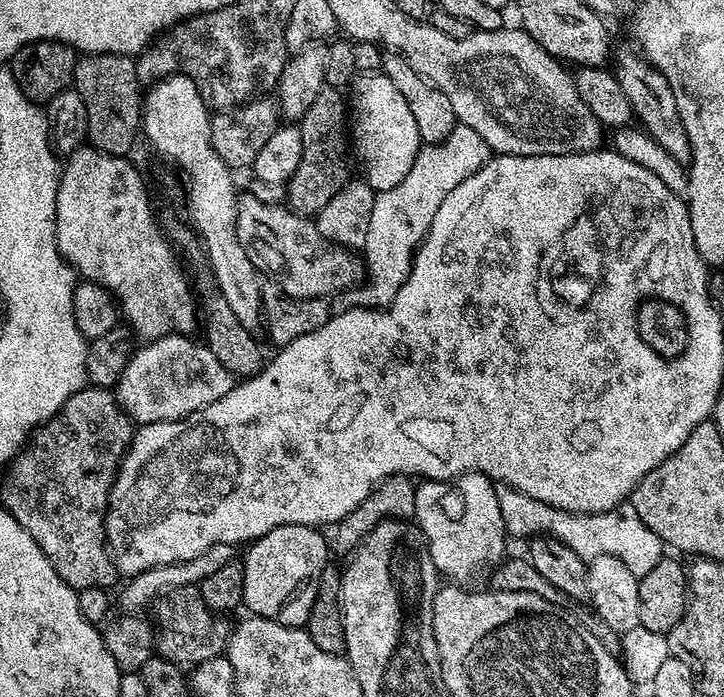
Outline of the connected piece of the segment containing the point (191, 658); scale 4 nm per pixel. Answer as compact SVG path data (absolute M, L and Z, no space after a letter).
M197 585L182 586L166 596L161 596L155 601L155 608L155 655L181 666L195 666L221 655L227 649L233 625L227 624L221 613L213 612L210 606L206 606Z

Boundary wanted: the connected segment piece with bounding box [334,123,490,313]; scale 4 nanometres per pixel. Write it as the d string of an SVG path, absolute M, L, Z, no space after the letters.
M457 123L450 138L440 144L424 144L421 147L414 158L414 166L410 166L410 174L406 174L398 186L376 193L374 210L370 210L370 230L366 230L366 242L362 249L366 282L346 292L336 293L334 308L337 313L355 308L383 310L392 305L410 274L412 259L434 222L434 214L438 214L438 206L446 202L446 194L450 194L456 186L462 186L462 182L466 182L466 178L477 172L489 158L490 149L482 134L462 123Z

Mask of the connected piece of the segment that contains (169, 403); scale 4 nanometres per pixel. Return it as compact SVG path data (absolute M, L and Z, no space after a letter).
M173 334L163 336L158 340L145 343L144 348L137 347L132 354L132 360L122 372L122 378L117 382L114 395L121 409L137 425L157 424L167 420L183 420L184 417L210 406L210 402L218 402L218 398L226 398L234 386L234 377L226 370L218 358L208 349L207 343L200 344L188 334Z

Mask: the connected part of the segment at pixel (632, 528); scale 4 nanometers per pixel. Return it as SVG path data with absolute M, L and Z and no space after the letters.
M497 483L498 506L502 509L502 522L505 533L512 536L552 536L558 542L570 546L578 558L585 562L598 558L599 556L613 556L626 566L636 577L650 574L654 566L658 566L660 560L665 559L666 545L663 540L638 518L638 510L634 510L631 502L620 504L605 512L590 512L581 514L578 512L567 512L558 510L554 506L546 506L546 502L538 502L538 498L530 498L530 494L522 494L517 488L508 484Z

